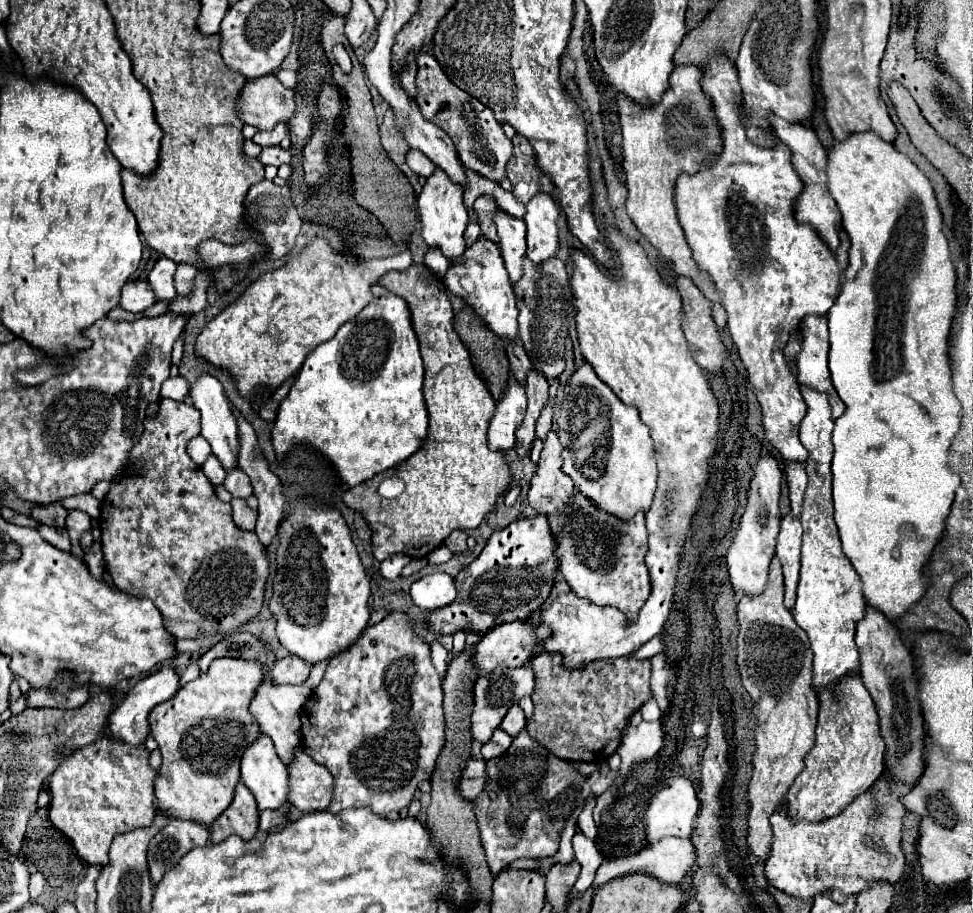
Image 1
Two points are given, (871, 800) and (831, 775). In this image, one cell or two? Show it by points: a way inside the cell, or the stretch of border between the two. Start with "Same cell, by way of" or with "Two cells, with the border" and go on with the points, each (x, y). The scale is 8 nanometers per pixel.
Two cells, with the border (786, 803), (788, 803), (790, 815), (794, 819), (818, 822), (841, 813), (859, 794), (866, 792), (880, 777), (885, 775)

